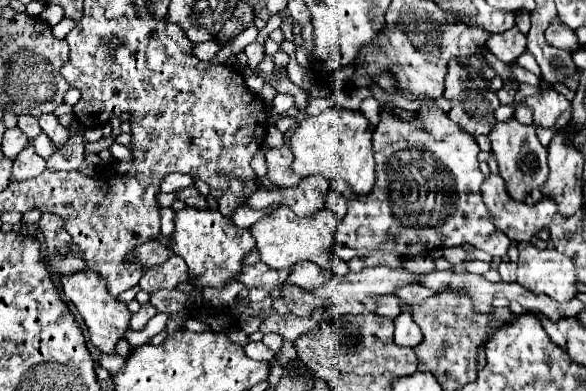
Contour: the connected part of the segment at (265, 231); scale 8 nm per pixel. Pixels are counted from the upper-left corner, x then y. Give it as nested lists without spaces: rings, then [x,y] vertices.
[[[280,205],[274,213],[256,221],[250,227],[250,233],[256,239],[260,261],[272,269],[292,269],[296,261],[312,261],[322,269],[328,269],[332,259],[332,249],[336,247],[334,241],[336,227],[338,227],[338,219],[326,207],[318,211],[314,217],[300,219],[286,205]]]

